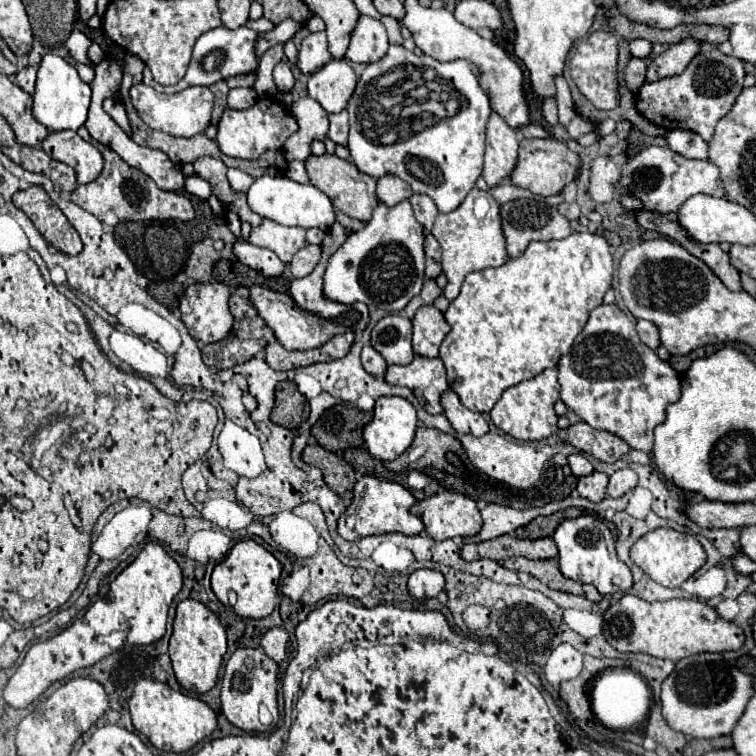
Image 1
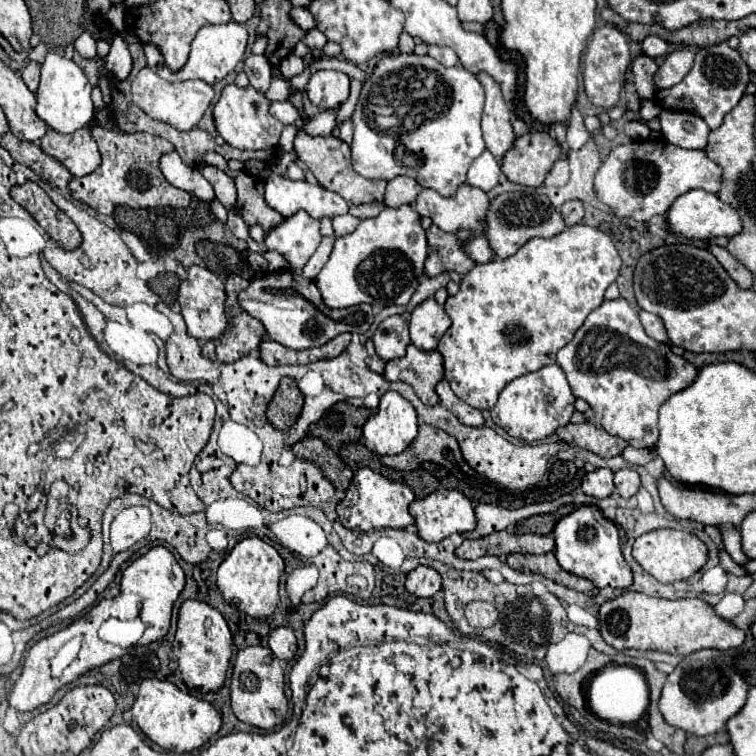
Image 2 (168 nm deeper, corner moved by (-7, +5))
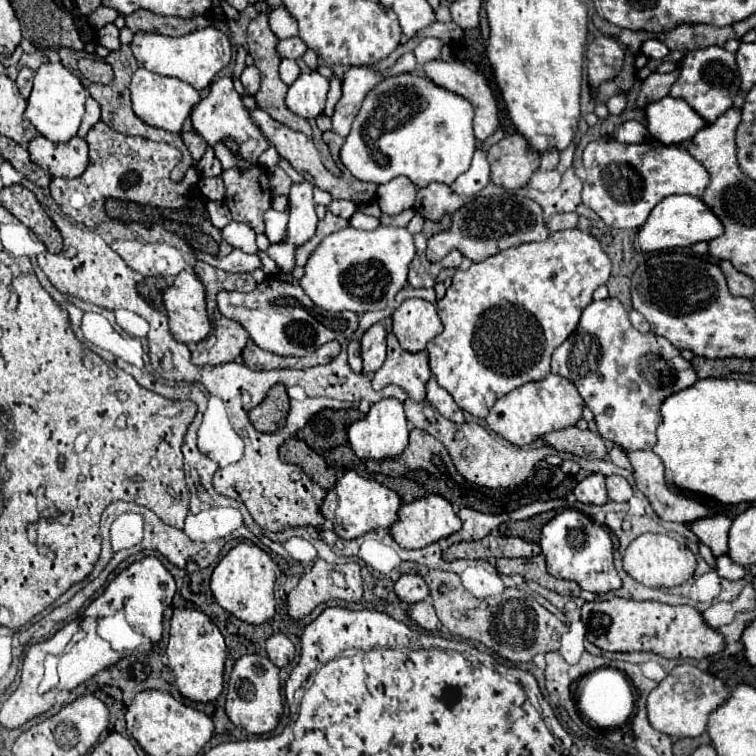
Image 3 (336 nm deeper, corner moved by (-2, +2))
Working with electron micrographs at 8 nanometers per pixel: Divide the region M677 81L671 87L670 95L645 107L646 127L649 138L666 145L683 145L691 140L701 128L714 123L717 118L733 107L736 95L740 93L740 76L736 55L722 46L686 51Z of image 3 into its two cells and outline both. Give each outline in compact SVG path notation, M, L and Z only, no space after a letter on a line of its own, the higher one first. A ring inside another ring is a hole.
M722 46L686 51L682 60L677 81L671 87L670 96L684 98L684 101L703 118L706 124L714 123L717 118L733 107L736 95L740 93L740 76L736 55L724 50Z
M664 96L644 111L649 138L666 145L683 145L707 125L684 98Z

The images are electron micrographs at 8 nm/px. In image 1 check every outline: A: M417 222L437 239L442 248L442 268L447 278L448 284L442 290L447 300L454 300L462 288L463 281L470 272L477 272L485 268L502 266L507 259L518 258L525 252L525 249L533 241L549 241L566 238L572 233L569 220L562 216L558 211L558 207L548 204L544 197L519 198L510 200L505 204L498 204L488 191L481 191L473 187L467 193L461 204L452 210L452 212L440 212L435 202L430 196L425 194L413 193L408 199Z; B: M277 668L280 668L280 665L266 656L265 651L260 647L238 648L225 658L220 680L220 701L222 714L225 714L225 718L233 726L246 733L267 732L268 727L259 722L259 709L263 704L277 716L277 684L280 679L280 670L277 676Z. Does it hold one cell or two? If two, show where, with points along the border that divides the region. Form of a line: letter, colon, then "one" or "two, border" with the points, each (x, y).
A: two, border (500, 205), (500, 228), (504, 237), (505, 251), (508, 258)
B: one

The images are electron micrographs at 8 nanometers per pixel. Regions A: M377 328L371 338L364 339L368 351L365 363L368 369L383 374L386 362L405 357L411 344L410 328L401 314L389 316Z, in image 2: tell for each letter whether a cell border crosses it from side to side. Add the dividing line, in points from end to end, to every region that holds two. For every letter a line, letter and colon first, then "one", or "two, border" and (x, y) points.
A: two, border (371, 338), (370, 340), (373, 343), (375, 352), (387, 361)

